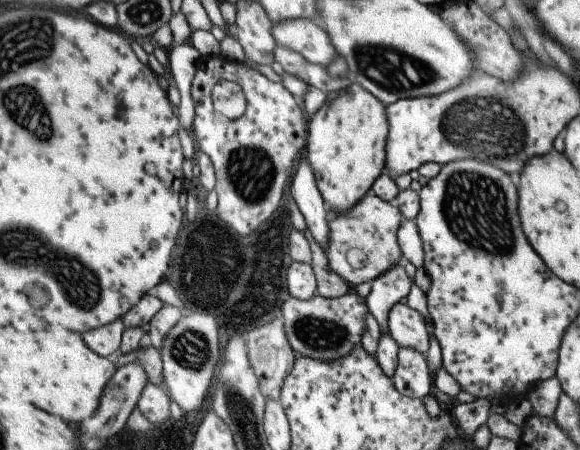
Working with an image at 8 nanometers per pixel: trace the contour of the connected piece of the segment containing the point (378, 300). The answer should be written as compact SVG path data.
M403 262L390 267L371 281L370 291L366 295L366 307L368 313L376 319L380 331L387 331L386 313L394 303L408 295L409 289L410 278L404 272Z

